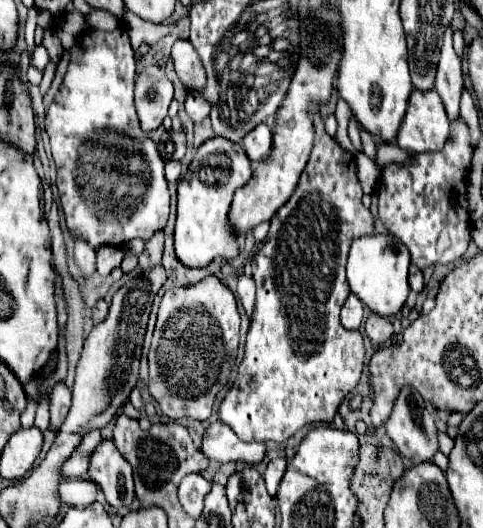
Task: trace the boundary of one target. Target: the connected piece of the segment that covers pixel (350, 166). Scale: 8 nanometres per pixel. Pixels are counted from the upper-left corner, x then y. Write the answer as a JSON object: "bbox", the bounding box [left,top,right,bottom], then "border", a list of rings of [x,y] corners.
{"bbox":[219,103,375,443],"border":[[[311,103],[309,113],[315,125],[315,147],[295,193],[275,213],[265,245],[261,245],[251,259],[253,281],[257,283],[255,311],[251,315],[245,357],[239,365],[237,381],[219,407],[219,421],[227,423],[243,441],[285,443],[307,423],[331,423],[345,395],[357,387],[363,371],[363,337],[359,331],[349,331],[339,323],[339,311],[351,293],[345,277],[349,247],[353,239],[375,233],[373,215],[361,203],[363,191],[357,181],[353,153],[345,151],[325,131],[317,105]]]}

